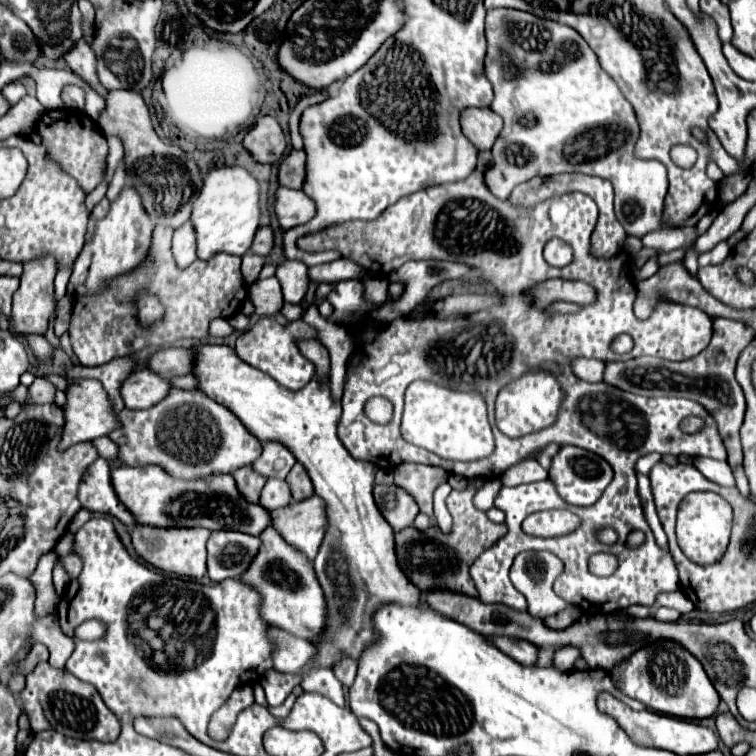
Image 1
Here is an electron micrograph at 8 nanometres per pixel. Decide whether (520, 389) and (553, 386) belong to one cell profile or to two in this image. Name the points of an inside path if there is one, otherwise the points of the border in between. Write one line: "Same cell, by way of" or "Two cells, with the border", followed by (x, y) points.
Same cell, by way of (541, 389)

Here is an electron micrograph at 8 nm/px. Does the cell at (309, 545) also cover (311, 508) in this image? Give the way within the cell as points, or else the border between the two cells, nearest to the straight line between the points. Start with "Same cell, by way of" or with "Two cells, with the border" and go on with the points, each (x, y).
Same cell, by way of (303, 541)

